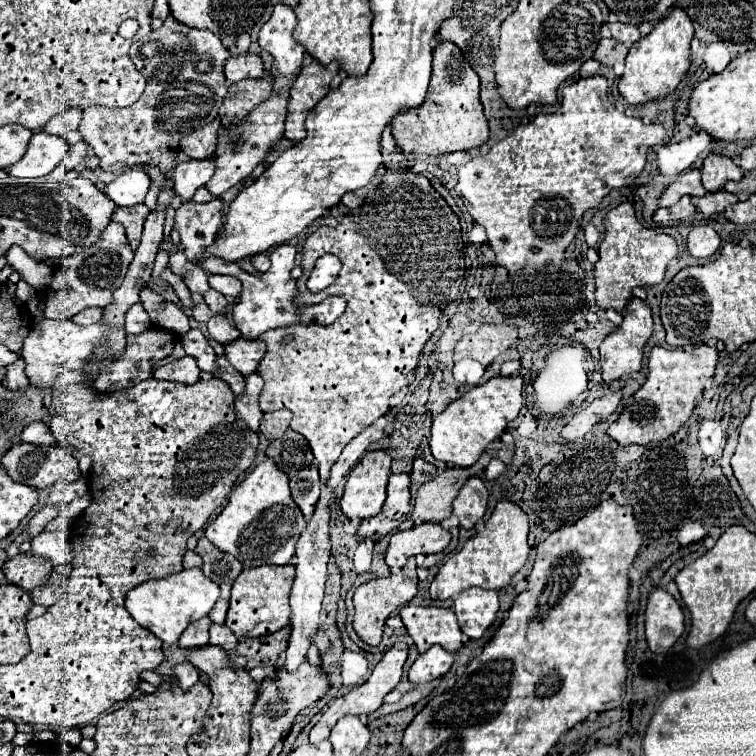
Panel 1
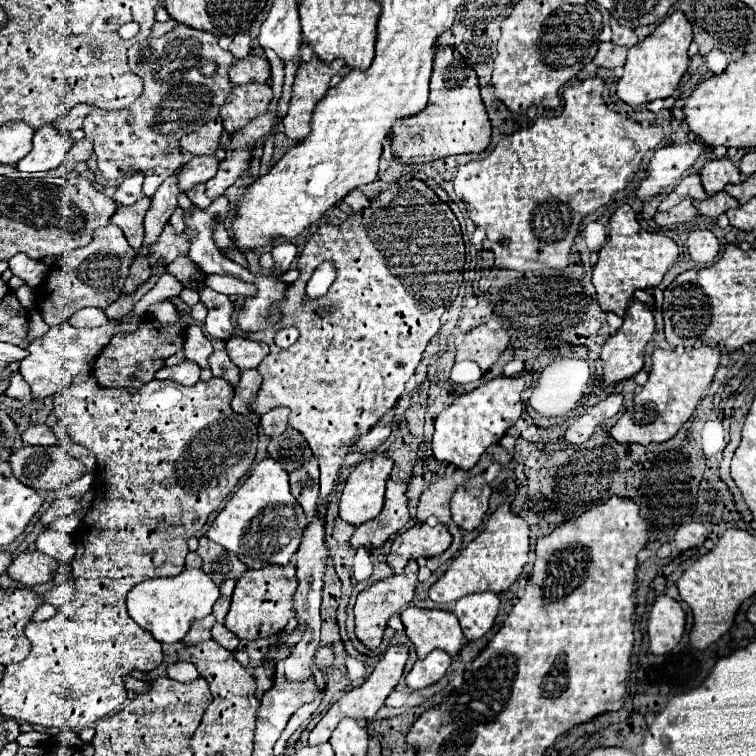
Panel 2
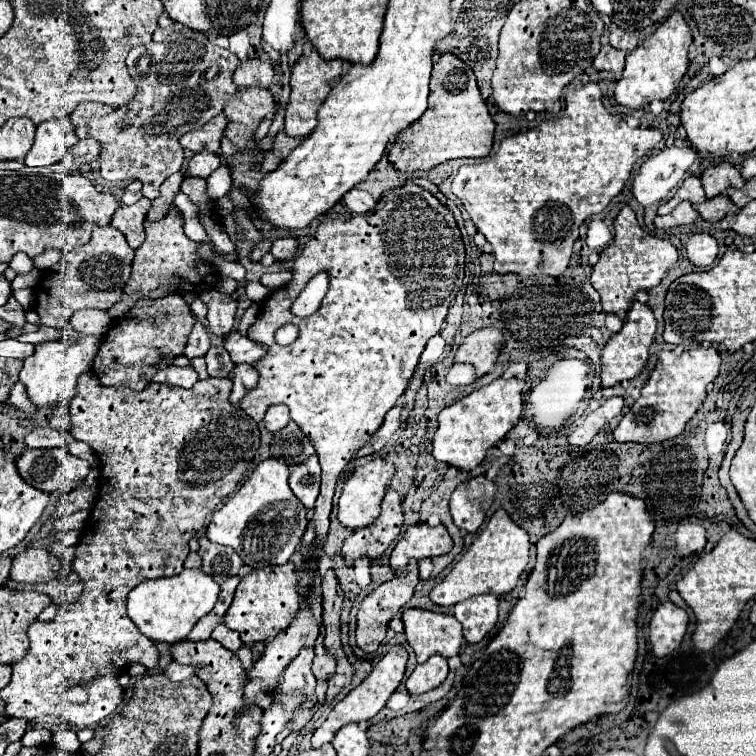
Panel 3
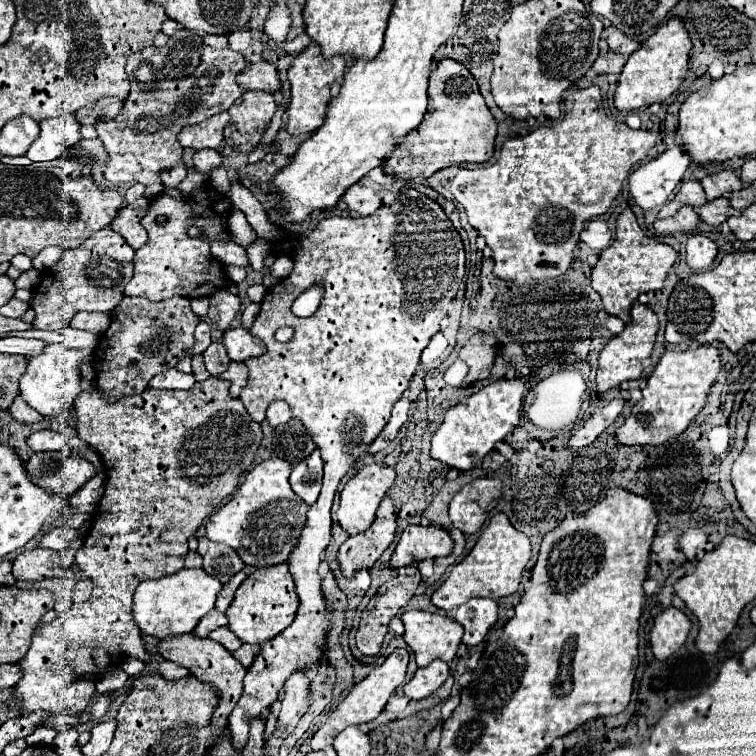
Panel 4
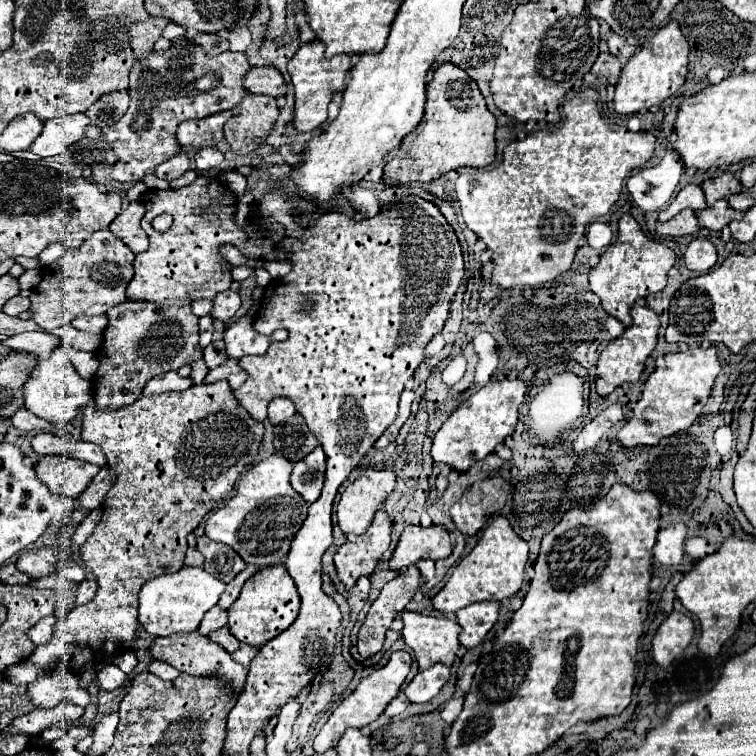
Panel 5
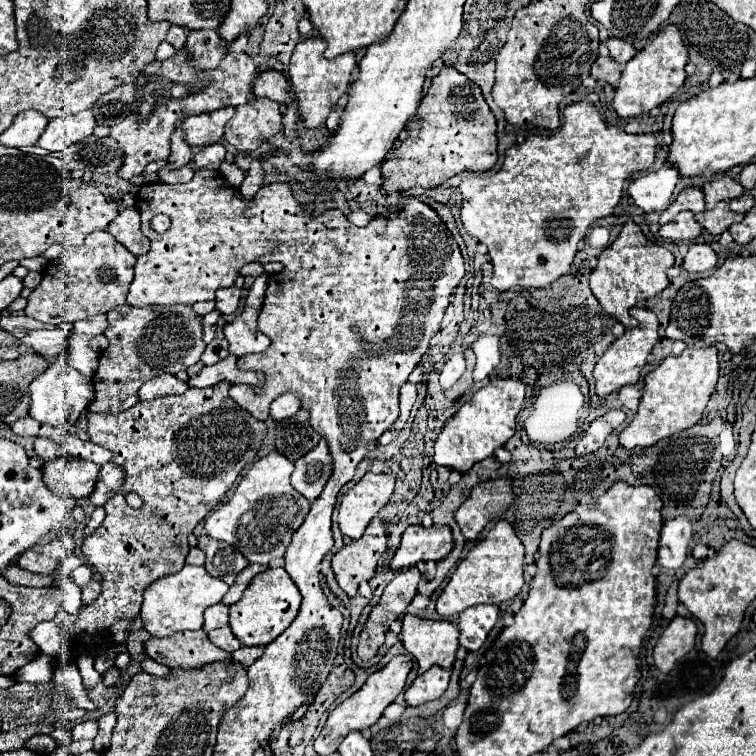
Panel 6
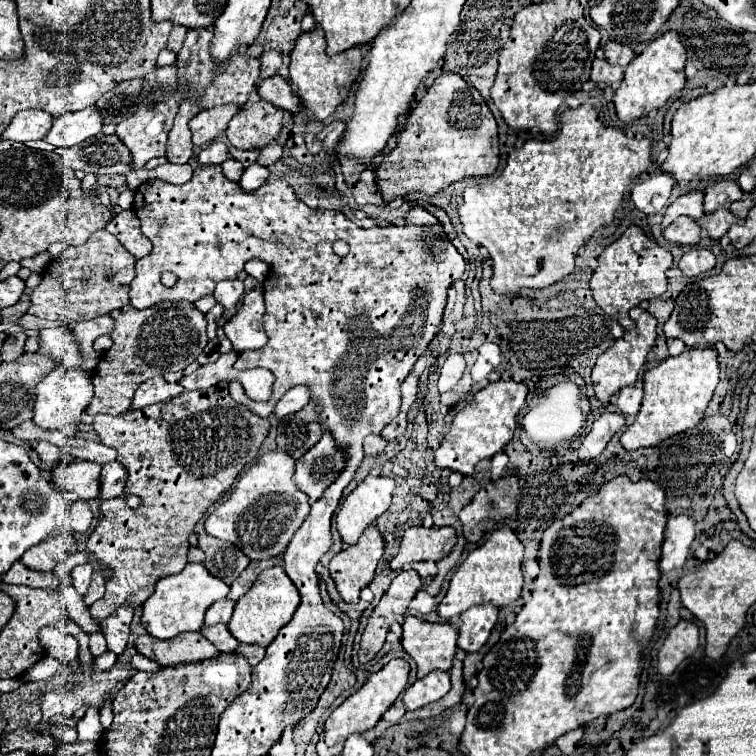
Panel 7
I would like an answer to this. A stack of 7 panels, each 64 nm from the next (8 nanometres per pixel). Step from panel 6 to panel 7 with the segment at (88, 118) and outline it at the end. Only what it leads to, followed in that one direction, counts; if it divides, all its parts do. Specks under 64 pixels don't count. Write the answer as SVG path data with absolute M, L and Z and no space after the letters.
M88 106L80 112L70 112L60 118L54 118L50 132L46 134L46 142L56 148L76 146L82 140L96 136L102 130L102 118L96 106Z

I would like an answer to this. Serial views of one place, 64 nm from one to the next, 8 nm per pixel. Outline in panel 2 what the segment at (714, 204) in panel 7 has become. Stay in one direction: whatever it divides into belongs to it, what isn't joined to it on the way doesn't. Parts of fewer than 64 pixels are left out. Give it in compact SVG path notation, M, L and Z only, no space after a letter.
M728 158L708 160L704 164L704 168L700 170L700 176L702 176L704 190L710 196L716 192L722 192L726 184L740 184L742 182L742 174L740 174L738 166L734 162L730 162Z

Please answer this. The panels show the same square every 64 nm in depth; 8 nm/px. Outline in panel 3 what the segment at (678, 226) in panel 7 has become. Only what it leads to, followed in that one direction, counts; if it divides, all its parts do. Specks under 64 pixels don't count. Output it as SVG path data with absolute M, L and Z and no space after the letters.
M684 200L684 202L680 202L670 214L666 214L666 216L656 216L656 218L654 218L654 224L656 224L656 228L666 230L666 228L674 228L674 226L692 224L698 216L700 216L700 214L694 210L694 206L692 206L688 200Z

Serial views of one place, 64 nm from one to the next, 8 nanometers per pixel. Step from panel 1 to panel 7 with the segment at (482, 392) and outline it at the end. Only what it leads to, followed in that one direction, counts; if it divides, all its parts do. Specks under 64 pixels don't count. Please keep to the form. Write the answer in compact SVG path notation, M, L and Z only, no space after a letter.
M498 380L490 382L486 388L474 394L472 402L468 402L452 420L450 430L446 432L442 444L434 454L434 462L440 468L450 468L464 476L474 472L476 462L484 458L492 458L500 452L514 436L516 430L516 416L524 406L528 388L522 382L514 380Z

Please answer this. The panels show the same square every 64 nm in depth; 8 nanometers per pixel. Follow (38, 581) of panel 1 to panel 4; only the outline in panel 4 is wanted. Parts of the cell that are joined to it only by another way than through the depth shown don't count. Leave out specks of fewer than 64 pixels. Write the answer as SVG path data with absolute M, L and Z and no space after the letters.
M34 548L18 554L12 564L12 574L16 580L46 580L58 576L62 570L60 566L60 552L52 548Z

